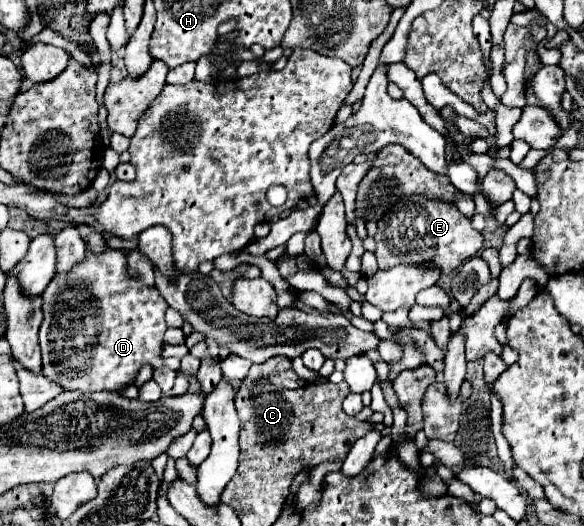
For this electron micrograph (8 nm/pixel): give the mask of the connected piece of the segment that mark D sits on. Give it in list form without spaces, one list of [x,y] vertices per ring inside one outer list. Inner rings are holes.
[[[87,247],[87,257],[85,257],[87,261],[83,261],[83,263],[75,263],[73,267],[71,267],[71,271],[69,273],[57,273],[53,279],[51,279],[51,283],[47,285],[47,289],[43,291],[43,305],[41,305],[41,311],[43,311],[43,323],[41,323],[41,331],[39,331],[39,343],[41,343],[41,351],[43,351],[43,375],[49,379],[49,381],[53,381],[53,383],[57,383],[57,385],[61,385],[63,389],[71,389],[71,391],[83,391],[83,393],[91,393],[91,391],[103,391],[103,389],[107,389],[107,391],[123,391],[125,387],[129,387],[129,385],[133,385],[135,383],[135,379],[137,379],[137,373],[139,373],[139,369],[143,367],[143,365],[153,365],[155,369],[159,369],[159,365],[163,365],[163,357],[161,357],[161,349],[163,349],[163,333],[165,333],[165,309],[167,309],[167,301],[161,297],[161,293],[155,289],[155,287],[151,287],[151,285],[145,285],[143,281],[139,281],[139,279],[133,279],[131,275],[129,275],[129,271],[127,271],[127,257],[123,255],[123,251],[113,251],[113,249],[107,249],[107,251],[103,251],[103,253],[93,253],[89,247]],[[93,309],[95,309],[95,321],[97,321],[97,327],[95,327],[95,335],[91,335],[91,337],[97,337],[97,343],[91,343],[91,345],[87,345],[87,341],[93,341],[93,339],[87,339],[89,337],[89,331],[93,331],[93,325],[89,325],[89,321],[93,321]],[[63,361],[69,361],[71,363],[71,367],[57,367],[59,363],[63,363]]]

